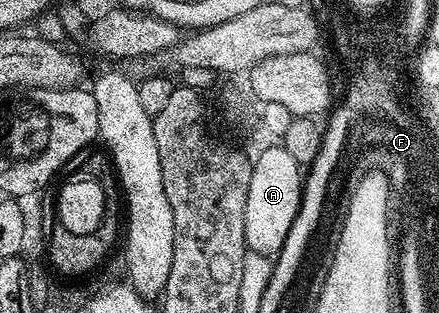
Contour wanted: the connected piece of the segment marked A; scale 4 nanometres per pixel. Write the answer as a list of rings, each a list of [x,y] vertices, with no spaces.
[[[271,144],[275,145],[261,150],[251,166],[253,179],[249,179],[249,195],[245,199],[245,243],[250,252],[274,258],[285,243],[285,235],[289,235],[289,227],[293,227],[293,219],[297,219],[305,173],[297,159],[289,155],[286,144]]]

